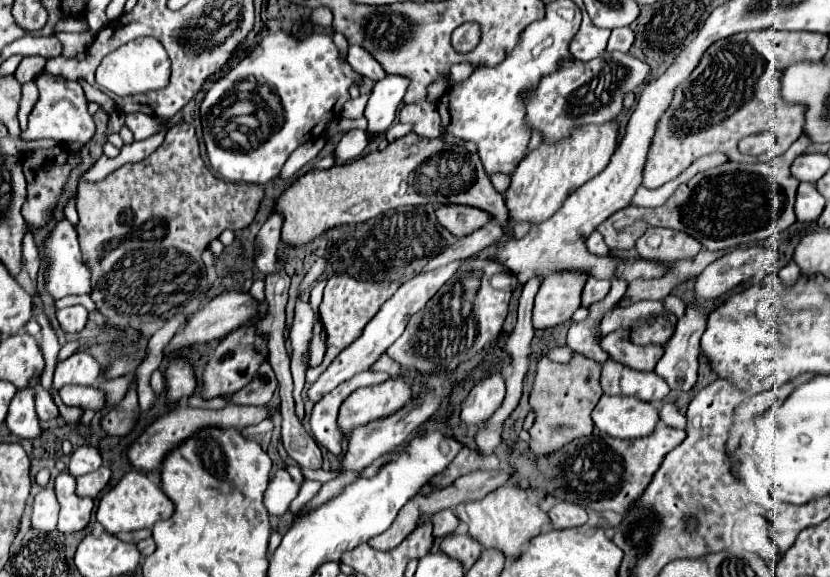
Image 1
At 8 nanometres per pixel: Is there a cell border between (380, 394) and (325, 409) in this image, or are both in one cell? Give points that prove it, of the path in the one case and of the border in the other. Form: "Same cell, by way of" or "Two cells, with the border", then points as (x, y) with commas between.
Two cells, with the border (347, 437), (341, 427), (339, 427), (338, 422), (341, 405), (357, 389), (385, 383), (385, 381), (391, 378)

